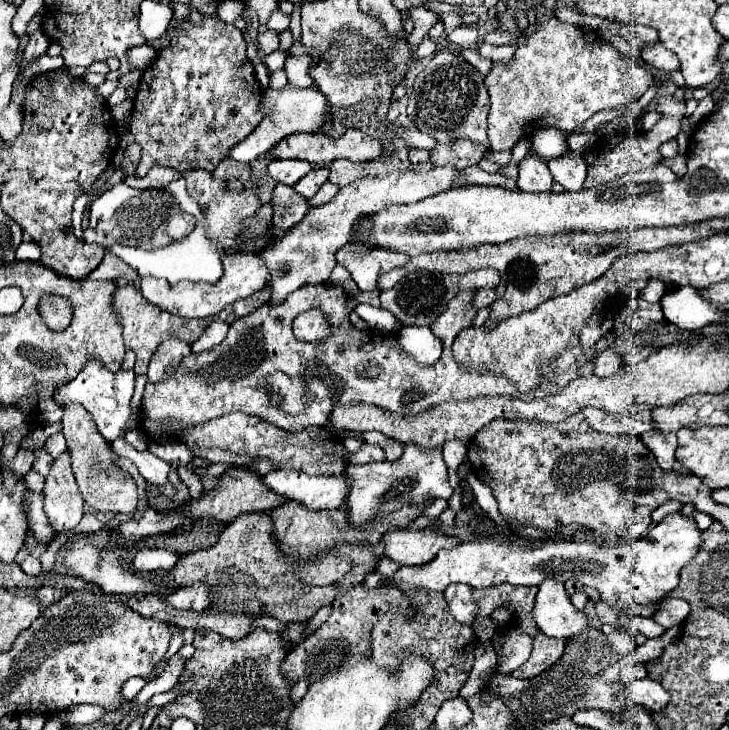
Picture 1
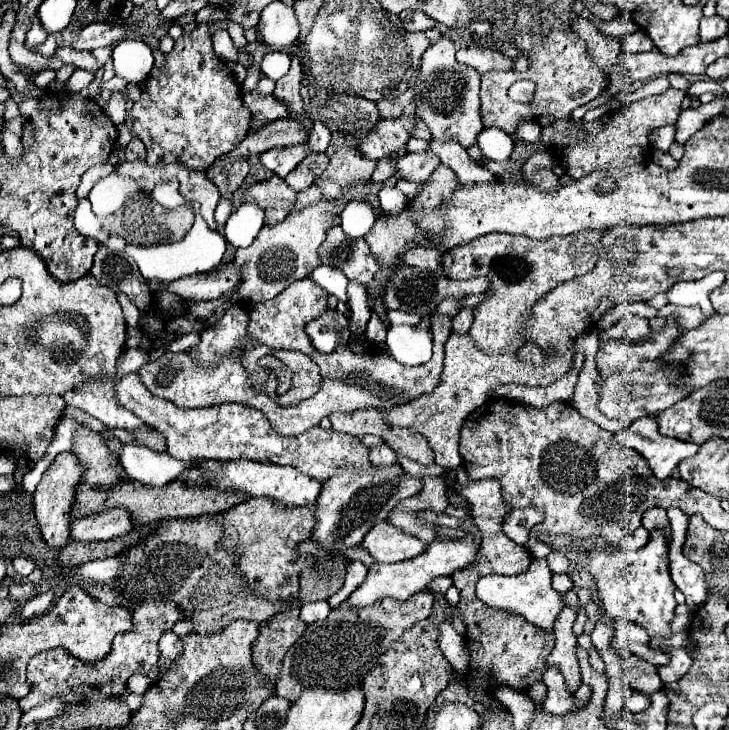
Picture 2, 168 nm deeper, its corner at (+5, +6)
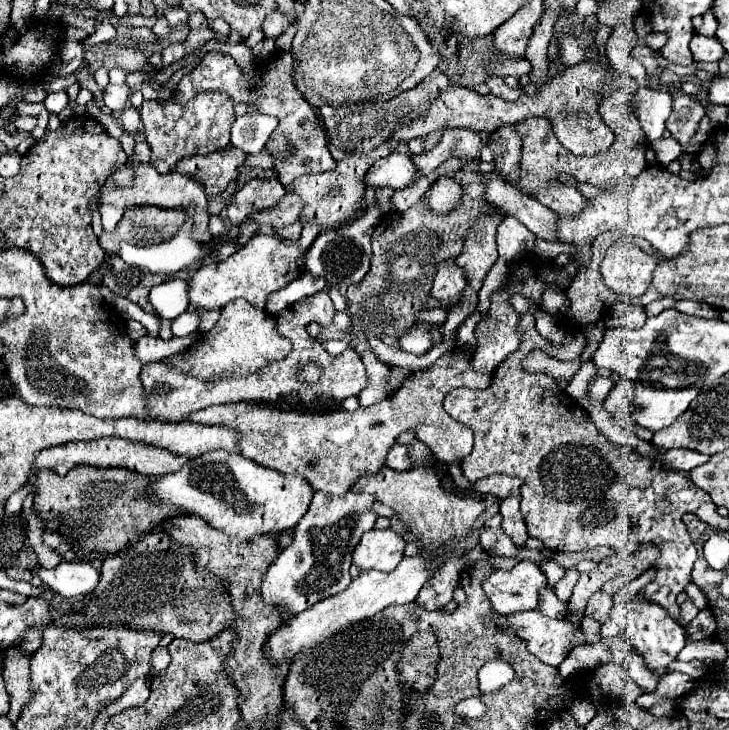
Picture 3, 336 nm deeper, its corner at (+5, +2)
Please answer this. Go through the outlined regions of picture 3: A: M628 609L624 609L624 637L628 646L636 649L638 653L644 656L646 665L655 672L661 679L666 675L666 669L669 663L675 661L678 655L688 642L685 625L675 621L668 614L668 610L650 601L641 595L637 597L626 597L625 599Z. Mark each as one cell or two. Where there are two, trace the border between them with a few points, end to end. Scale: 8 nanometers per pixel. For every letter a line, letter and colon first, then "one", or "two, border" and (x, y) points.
A: one

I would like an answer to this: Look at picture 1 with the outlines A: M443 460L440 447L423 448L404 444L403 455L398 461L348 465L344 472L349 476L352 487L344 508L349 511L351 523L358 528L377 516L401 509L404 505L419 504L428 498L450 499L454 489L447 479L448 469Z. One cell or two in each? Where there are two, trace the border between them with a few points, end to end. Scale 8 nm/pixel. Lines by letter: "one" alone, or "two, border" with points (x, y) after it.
A: one

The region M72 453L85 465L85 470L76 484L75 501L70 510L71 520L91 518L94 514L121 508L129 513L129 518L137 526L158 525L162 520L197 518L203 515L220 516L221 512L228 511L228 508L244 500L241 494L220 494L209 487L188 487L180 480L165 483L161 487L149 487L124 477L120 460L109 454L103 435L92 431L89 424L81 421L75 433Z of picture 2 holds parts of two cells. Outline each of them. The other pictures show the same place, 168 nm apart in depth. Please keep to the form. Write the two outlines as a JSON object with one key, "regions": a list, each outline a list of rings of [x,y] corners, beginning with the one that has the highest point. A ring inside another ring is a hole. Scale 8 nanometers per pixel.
{"regions":[[[[79,421],[72,453],[85,465],[81,480],[88,485],[108,491],[124,477],[120,460],[109,454],[105,438],[101,433],[92,431],[89,424]]],[[[123,477],[108,491],[80,480],[76,484],[76,496],[70,510],[70,518],[71,520],[91,518],[94,514],[103,514],[105,511],[121,508],[129,513],[129,518],[137,526],[158,525],[162,520],[197,518],[203,515],[220,516],[221,512],[228,511],[228,508],[234,507],[243,500],[244,497],[241,494],[220,494],[210,490],[209,487],[188,487],[180,480],[165,483],[161,487],[149,487]]]]}

